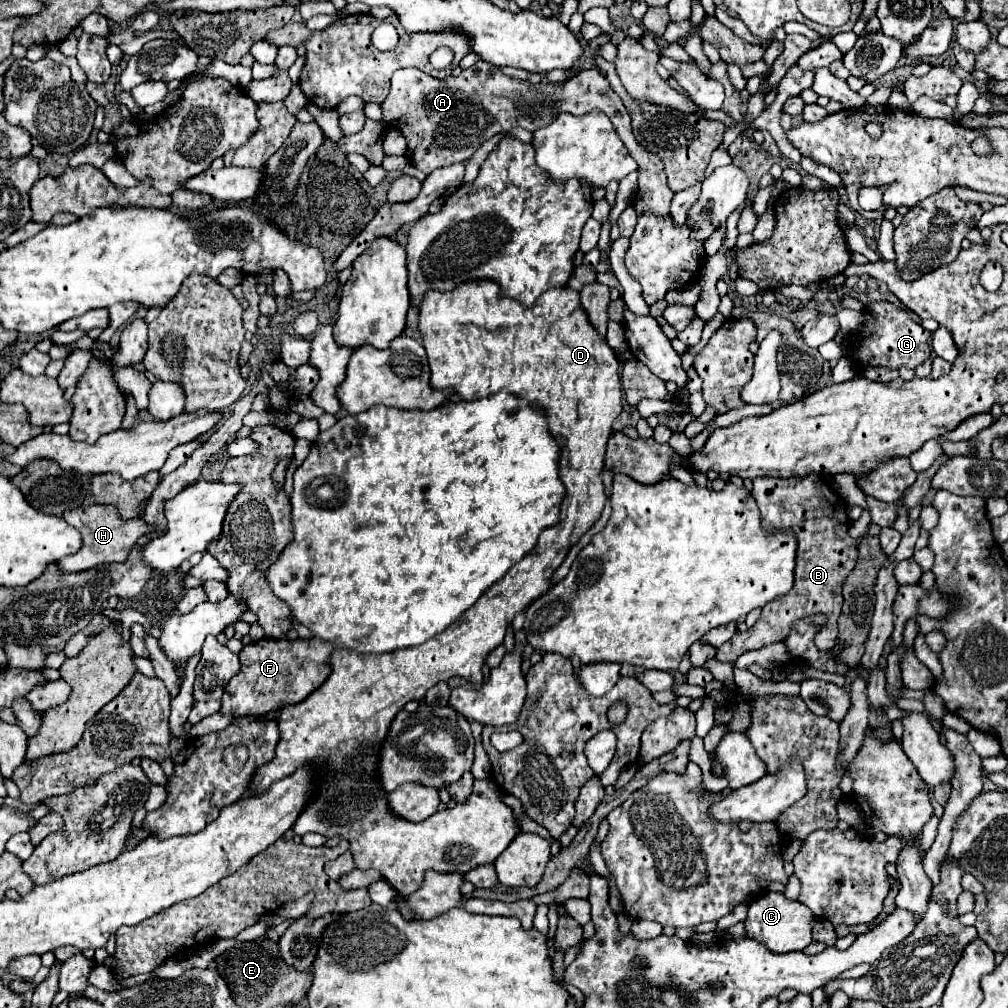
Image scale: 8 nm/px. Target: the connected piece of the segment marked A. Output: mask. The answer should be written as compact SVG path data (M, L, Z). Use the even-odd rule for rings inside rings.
M477 61L459 77L447 79L433 79L431 75L419 69L399 69L391 79L391 91L383 103L383 119L365 119L365 125L359 133L343 137L337 145L343 153L359 153L365 155L373 165L379 165L383 161L385 131L399 129L407 139L407 155L411 163L419 165L419 169L425 175L429 175L439 167L467 161L481 143L485 143L501 131L511 131L515 127L535 131L551 123L561 111L585 115L593 109L603 111L611 119L619 139L627 145L631 157L639 165L639 189L633 203L637 215L641 217L643 213L655 213L657 217L671 217L669 207L673 191L667 187L663 163L659 157L639 147L631 133L631 117L623 101L611 89L605 75L597 69L585 69L577 77L563 83L541 81L539 85L511 79L503 75L499 69L495 69L495 65L487 65L487 61Z

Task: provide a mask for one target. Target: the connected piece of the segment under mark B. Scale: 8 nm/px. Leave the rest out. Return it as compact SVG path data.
M819 475L807 477L757 477L753 479L753 499L761 511L761 527L767 533L773 531L791 531L797 537L797 559L795 559L795 585L785 595L775 597L771 603L763 607L757 623L747 631L737 631L731 641L725 641L717 649L717 659L735 663L737 657L751 649L761 649L763 645L771 645L775 641L783 641L787 633L791 633L793 623L799 619L809 619L813 615L823 615L827 623L821 627L819 635L815 635L817 649L831 649L837 643L837 619L839 609L843 605L843 581L847 573L855 567L859 557L857 541L847 533L849 517L847 505L843 499L825 485Z

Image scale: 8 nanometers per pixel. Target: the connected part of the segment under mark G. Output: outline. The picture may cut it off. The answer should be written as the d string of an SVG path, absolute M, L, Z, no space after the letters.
M875 301L865 305L865 323L863 323L863 329L857 335L853 335L851 349L855 351L853 359L861 371L867 367L915 369L925 359L931 357L929 339L931 339L931 333L923 329L919 323L915 323L905 309L895 307L889 301Z

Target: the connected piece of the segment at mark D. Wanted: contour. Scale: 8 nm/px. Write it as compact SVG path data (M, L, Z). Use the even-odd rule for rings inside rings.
M485 279L467 281L457 289L445 293L431 291L425 295L423 305L419 309L419 331L423 335L423 347L429 357L431 387L453 389L455 395L463 401L477 401L501 391L503 387L509 387L515 397L525 399L529 405L545 413L545 419L553 434L563 425L565 437L555 437L557 445L561 447L559 475L567 489L567 495L561 503L561 521L553 527L547 527L539 535L531 553L527 553L515 567L511 567L501 581L491 585L471 609L467 609L453 625L449 625L433 641L427 641L417 647L397 649L395 653L387 655L359 655L355 651L335 649L331 655L331 675L327 677L327 681L317 691L313 691L305 701L277 709L281 737L275 749L275 759L257 767L253 781L249 785L253 795L261 795L271 787L273 781L279 781L295 773L297 767L311 765L315 771L313 779L315 789L303 813L299 813L293 825L295 835L305 835L309 831L321 833L327 839L341 835L341 839L349 841L349 851L353 855L357 869L377 869L381 877L401 897L409 897L411 893L415 893L423 883L425 871L429 869L439 873L453 871L467 873L477 865L493 863L511 843L511 839L517 833L517 827L511 807L501 801L499 789L491 785L489 779L477 779L473 785L473 793L469 795L467 801L457 803L453 809L437 811L433 817L421 823L411 823L395 815L389 807L387 791L381 787L379 781L379 751L383 741L387 739L389 727L395 715L405 707L405 703L423 699L425 693L441 681L461 677L473 685L481 685L485 679L483 677L485 659L491 651L495 651L503 643L505 631L511 625L513 617L551 589L551 577L561 567L571 547L601 517L607 497L599 477L603 469L607 439L611 435L615 417L621 413L623 403L619 361L611 347L589 325L587 313L579 303L579 293L573 291L571 287L545 291L531 309L515 299L501 297L499 285L495 281Z

